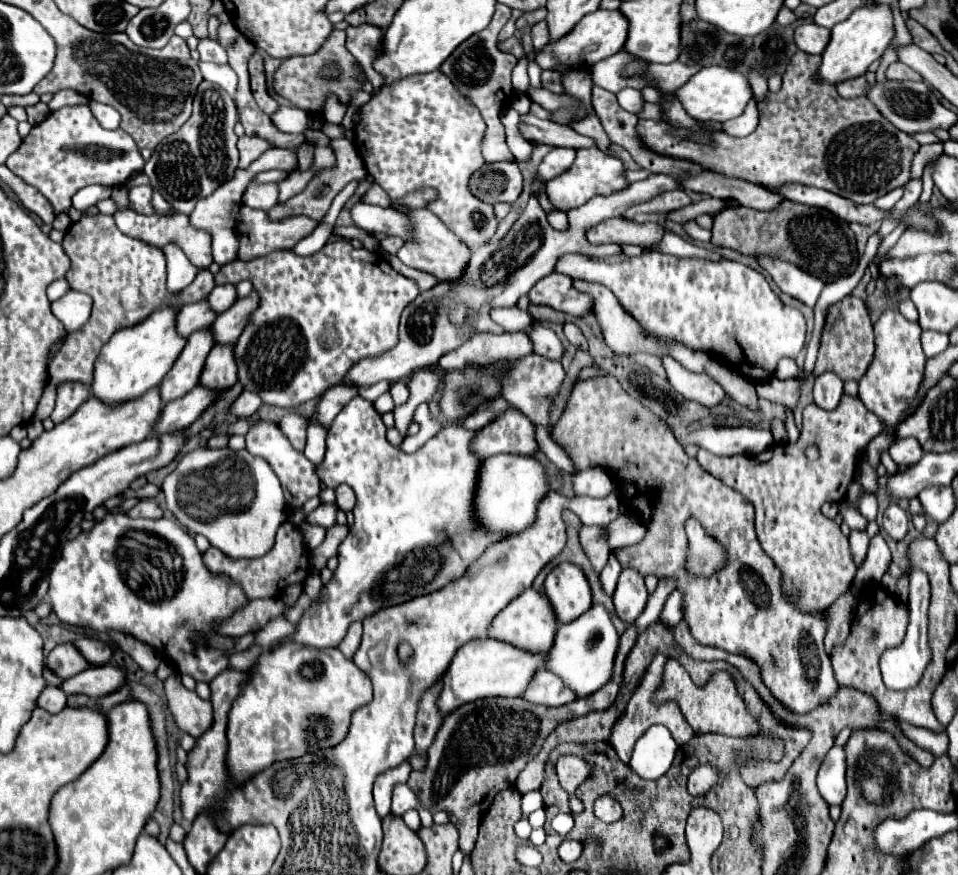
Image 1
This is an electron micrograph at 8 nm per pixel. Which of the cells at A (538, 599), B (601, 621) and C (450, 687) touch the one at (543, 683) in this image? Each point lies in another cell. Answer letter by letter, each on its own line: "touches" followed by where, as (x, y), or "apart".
A: apart
B: touches (563, 680)
C: touches (532, 679)

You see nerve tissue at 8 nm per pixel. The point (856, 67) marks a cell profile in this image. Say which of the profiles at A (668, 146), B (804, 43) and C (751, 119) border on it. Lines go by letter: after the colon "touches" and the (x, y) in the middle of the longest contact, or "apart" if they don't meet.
A: touches (822, 78)
B: touches (828, 42)
C: apart

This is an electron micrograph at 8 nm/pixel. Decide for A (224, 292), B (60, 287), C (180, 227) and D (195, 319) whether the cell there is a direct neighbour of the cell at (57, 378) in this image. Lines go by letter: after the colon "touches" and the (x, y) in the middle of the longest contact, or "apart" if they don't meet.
A: touches (210, 291)
B: touches (67, 283)
C: touches (134, 235)
D: touches (194, 301)

